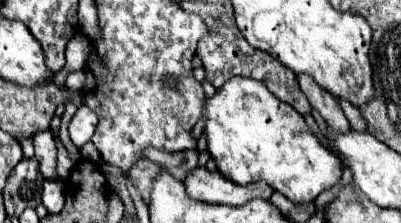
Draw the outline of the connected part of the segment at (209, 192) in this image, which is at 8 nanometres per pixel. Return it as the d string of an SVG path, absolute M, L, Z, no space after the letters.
M196 167L184 179L186 193L192 195L196 201L204 203L220 203L220 205L244 205L250 199L270 199L272 187L266 183L250 183L250 185L236 185L222 177L220 171L208 171L206 167Z

